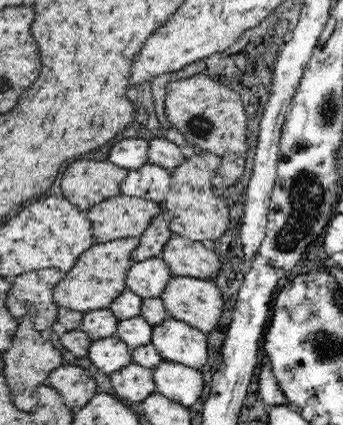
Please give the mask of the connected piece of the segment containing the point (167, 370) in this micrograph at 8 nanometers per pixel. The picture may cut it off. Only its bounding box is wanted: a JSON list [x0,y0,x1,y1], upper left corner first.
[152,359,204,407]

